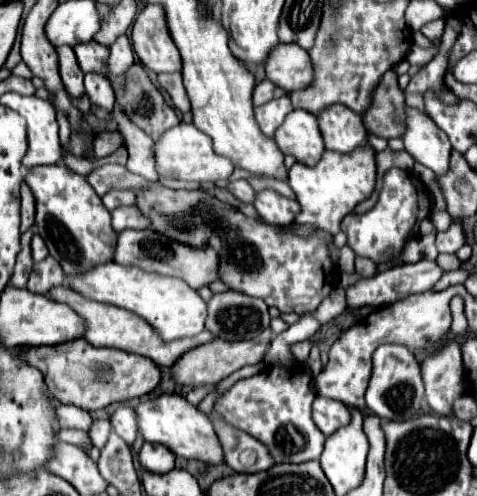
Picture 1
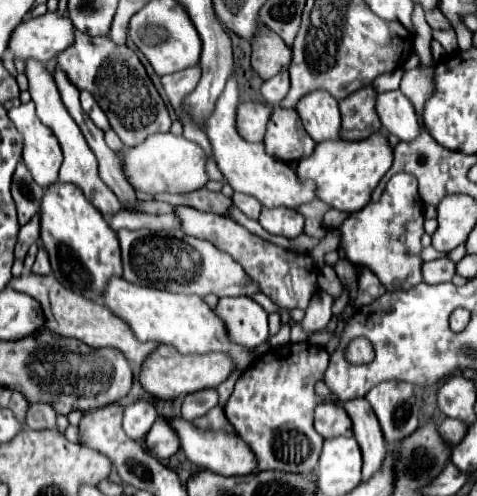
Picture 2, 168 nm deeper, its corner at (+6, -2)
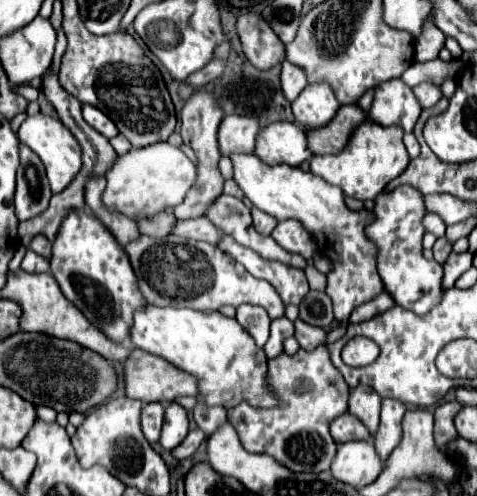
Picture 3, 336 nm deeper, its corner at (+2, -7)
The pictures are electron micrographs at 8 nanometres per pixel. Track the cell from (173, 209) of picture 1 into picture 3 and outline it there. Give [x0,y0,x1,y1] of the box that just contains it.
[219,236,309,304]

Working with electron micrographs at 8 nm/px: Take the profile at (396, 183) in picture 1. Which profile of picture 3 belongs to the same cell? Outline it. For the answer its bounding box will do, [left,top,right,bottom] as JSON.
[365,186,443,316]

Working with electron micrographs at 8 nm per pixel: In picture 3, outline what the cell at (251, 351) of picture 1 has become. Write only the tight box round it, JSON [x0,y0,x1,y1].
[123,348,197,404]

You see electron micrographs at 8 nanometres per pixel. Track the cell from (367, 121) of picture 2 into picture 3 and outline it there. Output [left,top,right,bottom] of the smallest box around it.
[305,104,367,156]

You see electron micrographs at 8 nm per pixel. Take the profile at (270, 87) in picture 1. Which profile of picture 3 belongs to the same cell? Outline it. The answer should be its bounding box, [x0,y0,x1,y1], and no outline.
[281,60,307,102]

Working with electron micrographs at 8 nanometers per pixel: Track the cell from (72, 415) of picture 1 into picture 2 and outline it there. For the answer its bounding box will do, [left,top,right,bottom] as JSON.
[25,403,57,429]

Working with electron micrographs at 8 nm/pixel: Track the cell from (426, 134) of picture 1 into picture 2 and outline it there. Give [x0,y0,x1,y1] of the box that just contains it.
[377,91,421,141]

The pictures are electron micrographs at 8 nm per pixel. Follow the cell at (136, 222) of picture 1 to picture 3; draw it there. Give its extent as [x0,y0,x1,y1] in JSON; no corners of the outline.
[175,218,225,244]

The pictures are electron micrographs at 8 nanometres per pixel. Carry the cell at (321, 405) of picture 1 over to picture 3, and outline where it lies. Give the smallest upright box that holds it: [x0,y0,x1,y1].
[331,412,369,442]

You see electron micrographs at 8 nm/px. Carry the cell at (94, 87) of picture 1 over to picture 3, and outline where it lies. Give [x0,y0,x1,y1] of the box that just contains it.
[81,104,119,138]

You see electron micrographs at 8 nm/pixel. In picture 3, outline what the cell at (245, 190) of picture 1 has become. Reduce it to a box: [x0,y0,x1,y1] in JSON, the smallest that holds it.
[251,208,277,236]

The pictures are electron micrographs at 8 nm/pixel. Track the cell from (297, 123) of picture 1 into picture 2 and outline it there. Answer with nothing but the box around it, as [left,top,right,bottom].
[265,109,315,161]

